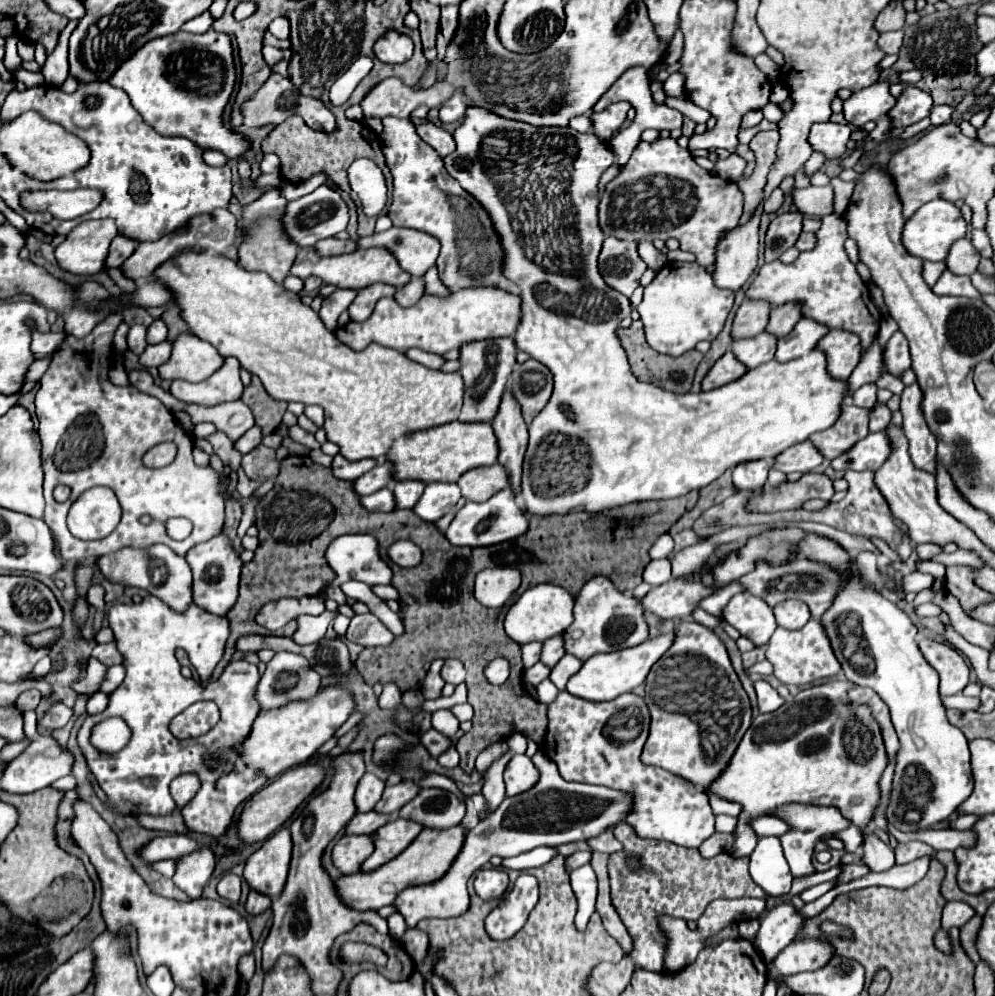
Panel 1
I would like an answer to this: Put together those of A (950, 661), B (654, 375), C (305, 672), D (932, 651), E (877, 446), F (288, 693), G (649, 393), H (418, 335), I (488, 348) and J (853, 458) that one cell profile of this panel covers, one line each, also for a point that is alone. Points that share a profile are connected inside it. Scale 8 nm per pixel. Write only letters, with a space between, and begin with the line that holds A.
A D
B
C F
E J
G
H
I

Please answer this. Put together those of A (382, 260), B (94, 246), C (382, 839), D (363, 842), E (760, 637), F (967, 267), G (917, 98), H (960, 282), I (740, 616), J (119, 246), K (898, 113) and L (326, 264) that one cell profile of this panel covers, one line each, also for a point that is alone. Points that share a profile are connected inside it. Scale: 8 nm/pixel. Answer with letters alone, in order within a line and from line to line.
A L
B
C
D
E I
F
G K
H
J

